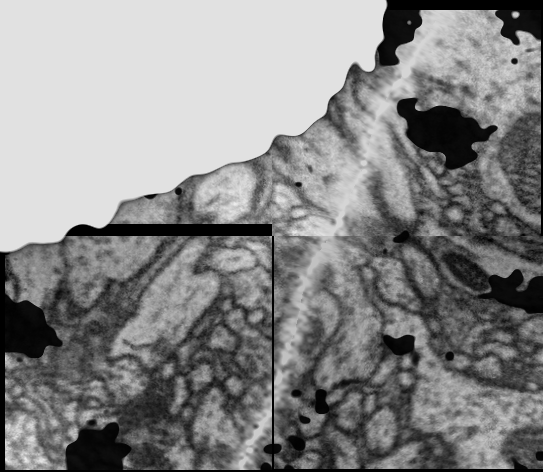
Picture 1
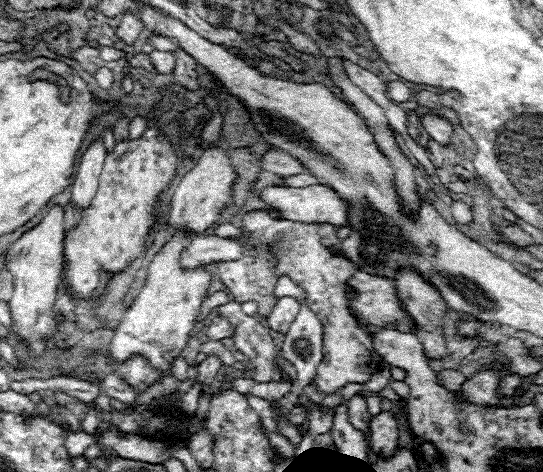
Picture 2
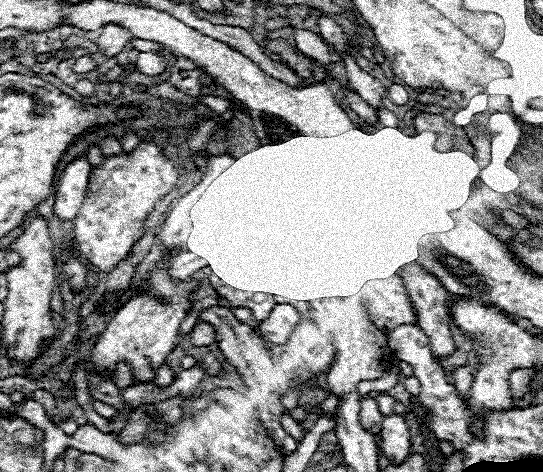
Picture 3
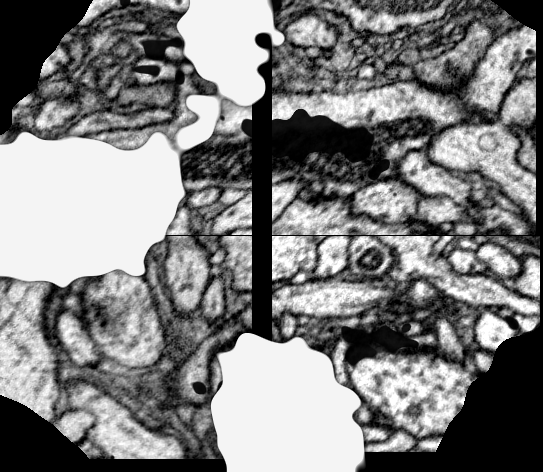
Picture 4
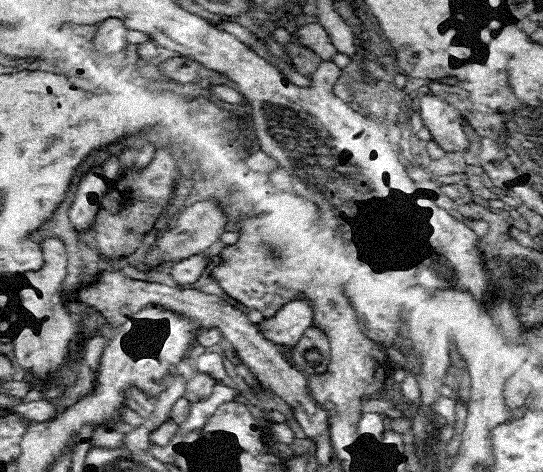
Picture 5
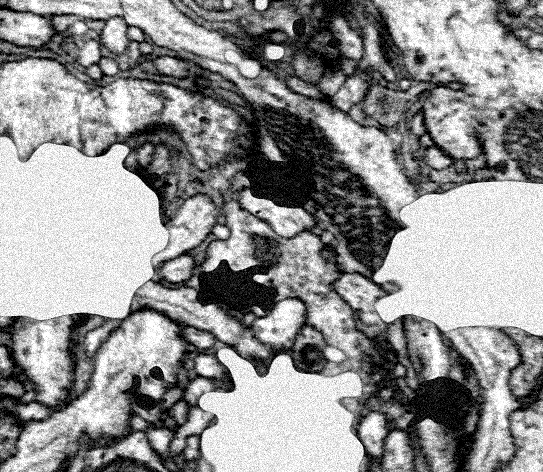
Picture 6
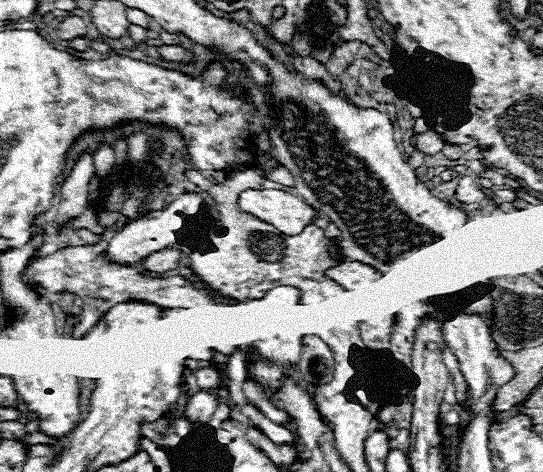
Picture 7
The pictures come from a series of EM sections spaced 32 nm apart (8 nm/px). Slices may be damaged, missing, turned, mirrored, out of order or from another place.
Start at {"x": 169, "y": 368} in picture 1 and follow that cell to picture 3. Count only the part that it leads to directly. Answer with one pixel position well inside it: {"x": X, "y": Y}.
{"x": 165, "y": 377}

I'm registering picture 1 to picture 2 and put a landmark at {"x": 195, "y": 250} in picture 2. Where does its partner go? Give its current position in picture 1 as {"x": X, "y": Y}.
{"x": 205, "y": 261}

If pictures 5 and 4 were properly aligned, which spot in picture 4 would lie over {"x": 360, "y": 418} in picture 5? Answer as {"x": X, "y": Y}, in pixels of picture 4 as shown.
{"x": 451, "y": 262}

